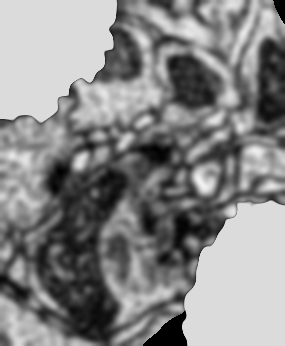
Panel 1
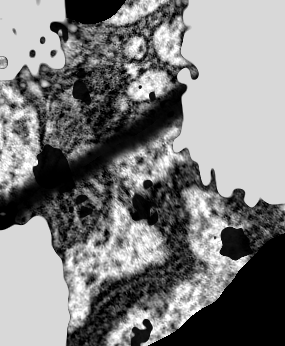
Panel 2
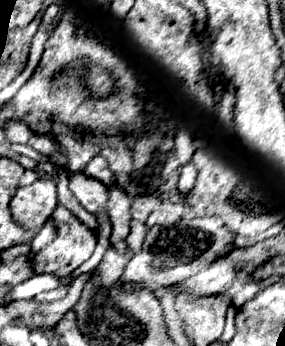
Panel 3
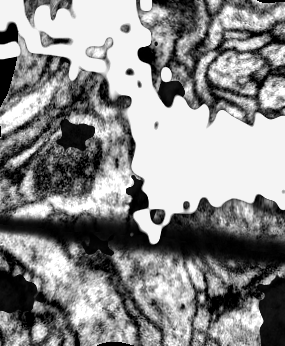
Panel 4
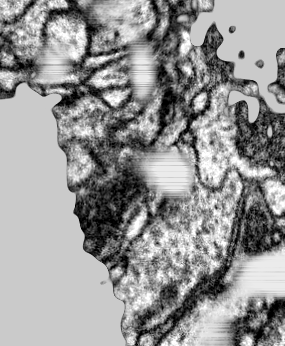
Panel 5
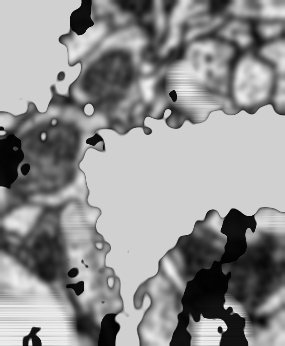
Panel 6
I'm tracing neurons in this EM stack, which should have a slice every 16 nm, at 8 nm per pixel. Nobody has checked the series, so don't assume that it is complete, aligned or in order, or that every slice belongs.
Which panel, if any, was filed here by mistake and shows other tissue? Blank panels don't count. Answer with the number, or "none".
2

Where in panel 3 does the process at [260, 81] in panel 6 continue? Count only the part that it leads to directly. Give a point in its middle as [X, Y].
[32, 204]

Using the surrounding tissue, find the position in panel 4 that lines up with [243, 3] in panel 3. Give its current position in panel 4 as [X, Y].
[95, 320]

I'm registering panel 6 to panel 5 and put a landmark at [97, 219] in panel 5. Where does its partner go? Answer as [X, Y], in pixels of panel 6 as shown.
[202, 262]

